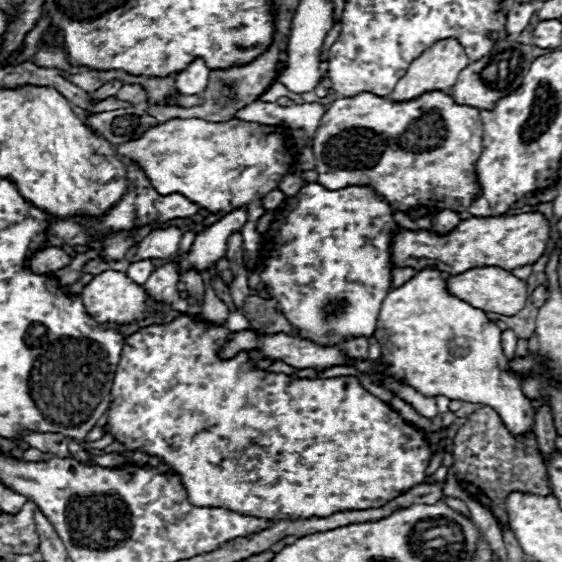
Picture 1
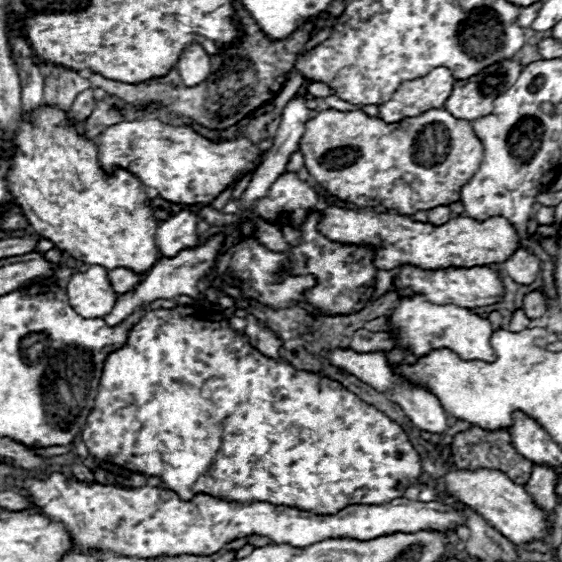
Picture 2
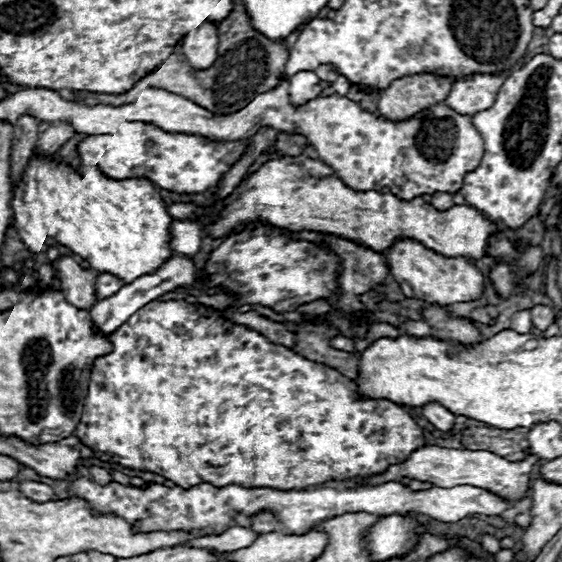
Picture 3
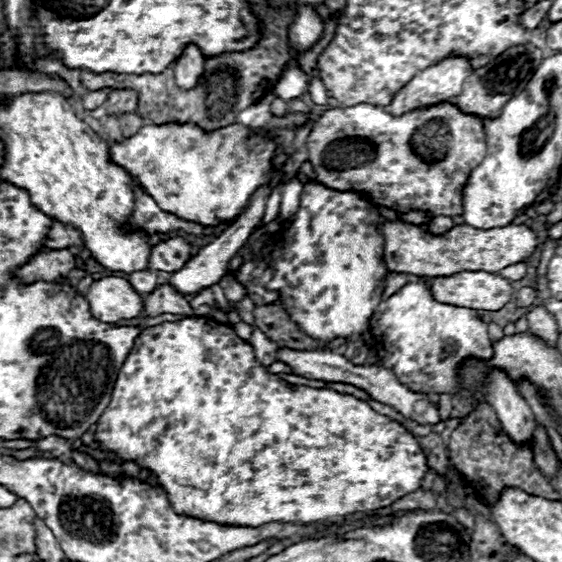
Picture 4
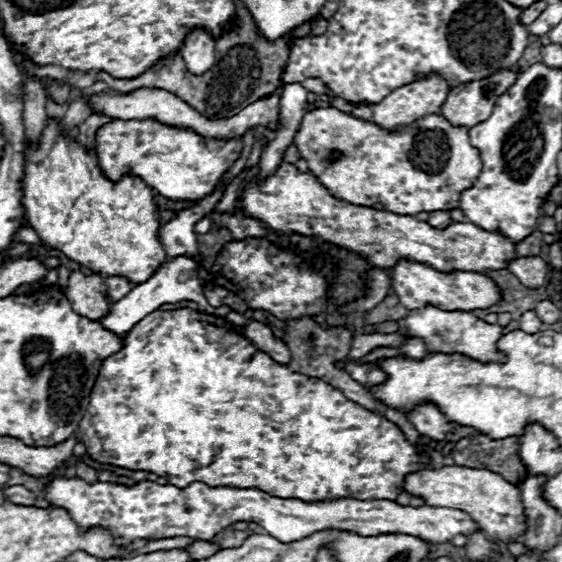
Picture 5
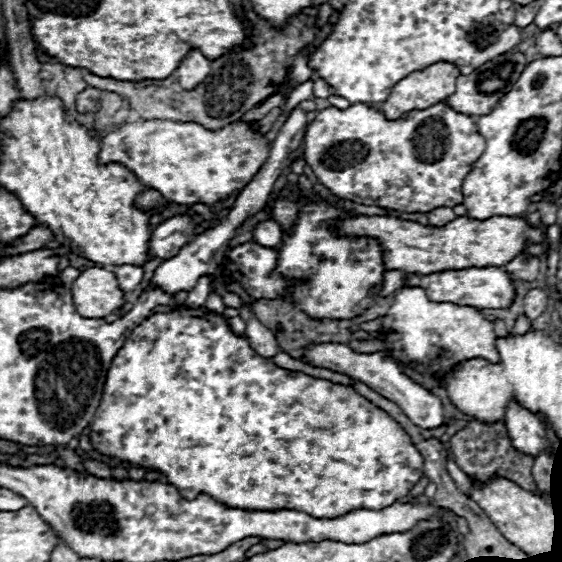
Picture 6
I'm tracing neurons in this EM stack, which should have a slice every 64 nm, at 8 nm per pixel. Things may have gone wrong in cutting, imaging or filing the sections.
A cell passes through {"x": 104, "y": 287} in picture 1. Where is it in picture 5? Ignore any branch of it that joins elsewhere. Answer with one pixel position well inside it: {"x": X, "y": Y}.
{"x": 86, "y": 295}

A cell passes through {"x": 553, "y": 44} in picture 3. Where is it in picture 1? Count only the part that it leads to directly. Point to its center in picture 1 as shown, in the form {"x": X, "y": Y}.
{"x": 549, "y": 34}

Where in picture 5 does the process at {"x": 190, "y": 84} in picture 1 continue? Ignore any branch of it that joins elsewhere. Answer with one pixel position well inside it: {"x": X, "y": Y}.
{"x": 199, "y": 50}

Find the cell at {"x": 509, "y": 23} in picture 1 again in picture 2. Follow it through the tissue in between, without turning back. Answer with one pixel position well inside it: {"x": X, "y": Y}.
{"x": 527, "y": 15}

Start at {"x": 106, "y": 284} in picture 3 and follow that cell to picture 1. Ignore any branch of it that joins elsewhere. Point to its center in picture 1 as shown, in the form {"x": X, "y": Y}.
{"x": 139, "y": 272}

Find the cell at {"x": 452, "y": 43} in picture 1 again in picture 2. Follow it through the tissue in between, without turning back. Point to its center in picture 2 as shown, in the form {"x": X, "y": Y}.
{"x": 415, "y": 98}

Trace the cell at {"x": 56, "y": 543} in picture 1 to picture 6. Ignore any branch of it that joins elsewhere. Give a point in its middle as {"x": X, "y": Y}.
{"x": 66, "y": 561}

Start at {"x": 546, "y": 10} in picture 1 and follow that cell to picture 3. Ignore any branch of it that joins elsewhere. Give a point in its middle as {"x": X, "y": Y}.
{"x": 543, "y": 19}

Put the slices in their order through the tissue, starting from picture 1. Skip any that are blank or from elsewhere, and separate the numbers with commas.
1, 4, 6, 2, 5, 3

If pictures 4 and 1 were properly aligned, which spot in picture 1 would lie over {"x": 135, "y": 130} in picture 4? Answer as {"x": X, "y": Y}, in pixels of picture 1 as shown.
{"x": 135, "y": 126}

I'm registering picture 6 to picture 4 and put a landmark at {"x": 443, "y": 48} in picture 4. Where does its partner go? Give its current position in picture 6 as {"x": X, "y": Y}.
{"x": 436, "y": 44}

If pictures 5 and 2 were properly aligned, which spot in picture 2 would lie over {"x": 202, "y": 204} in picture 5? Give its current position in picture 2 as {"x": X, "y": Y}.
{"x": 205, "y": 206}

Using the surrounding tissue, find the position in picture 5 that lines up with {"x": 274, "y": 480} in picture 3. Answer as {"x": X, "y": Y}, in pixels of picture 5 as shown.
{"x": 264, "y": 485}

